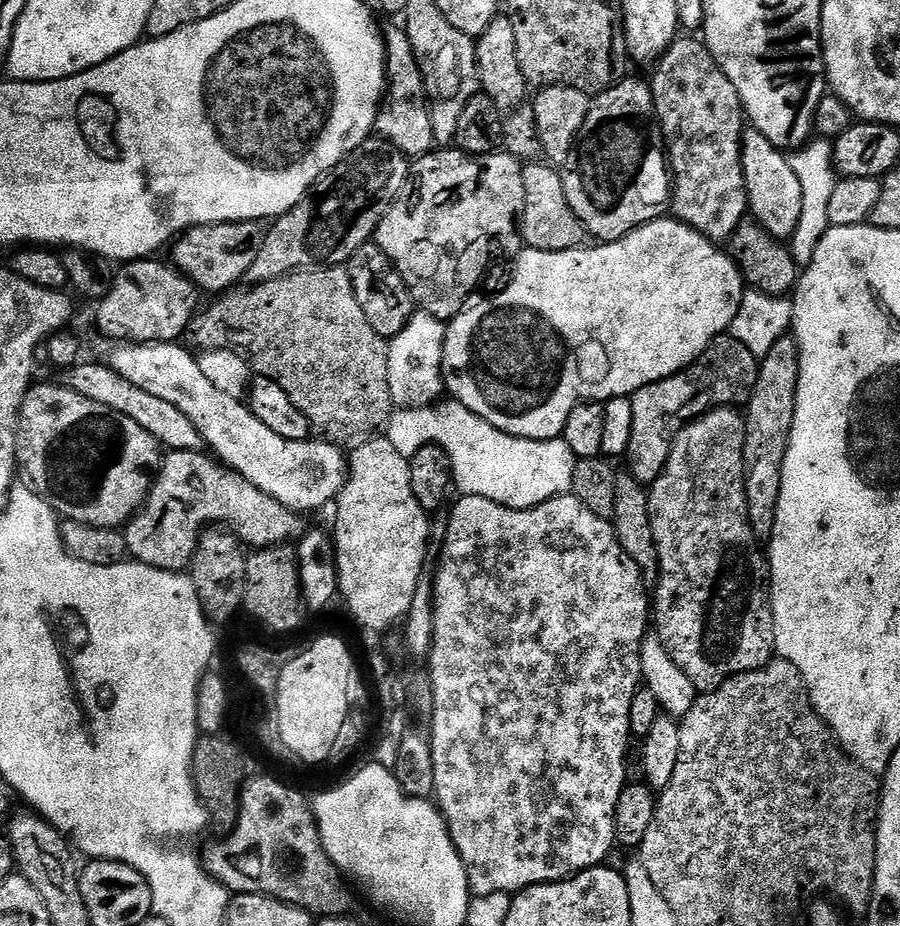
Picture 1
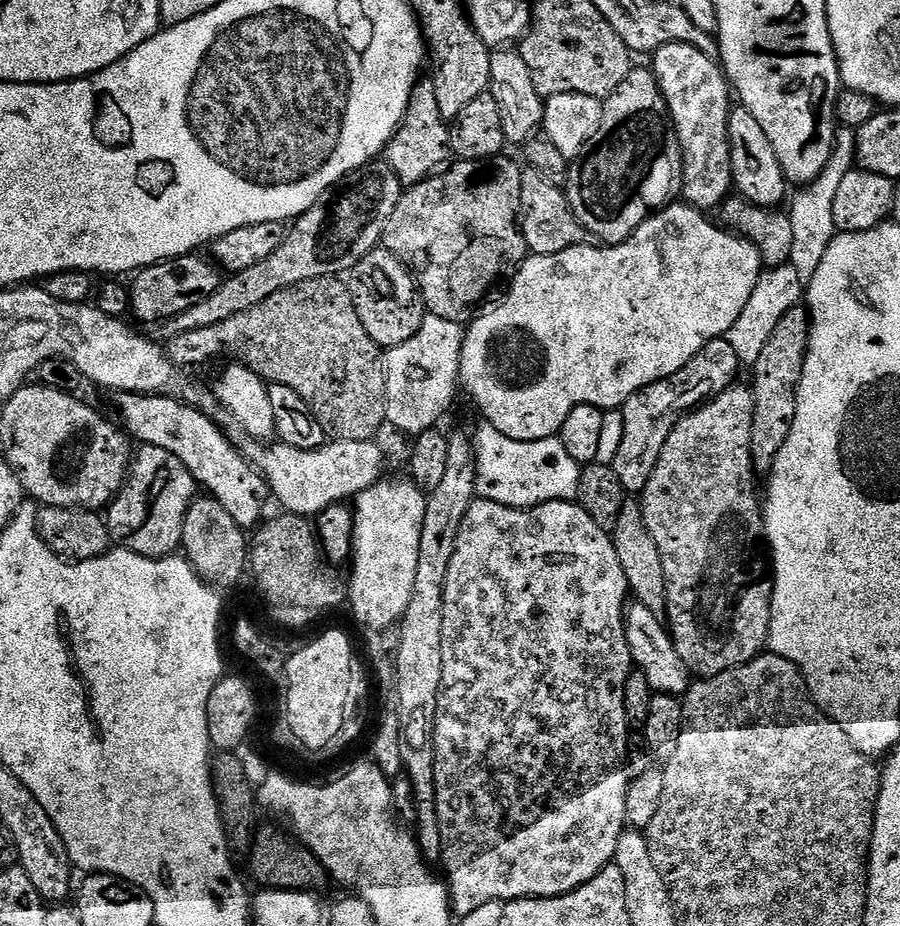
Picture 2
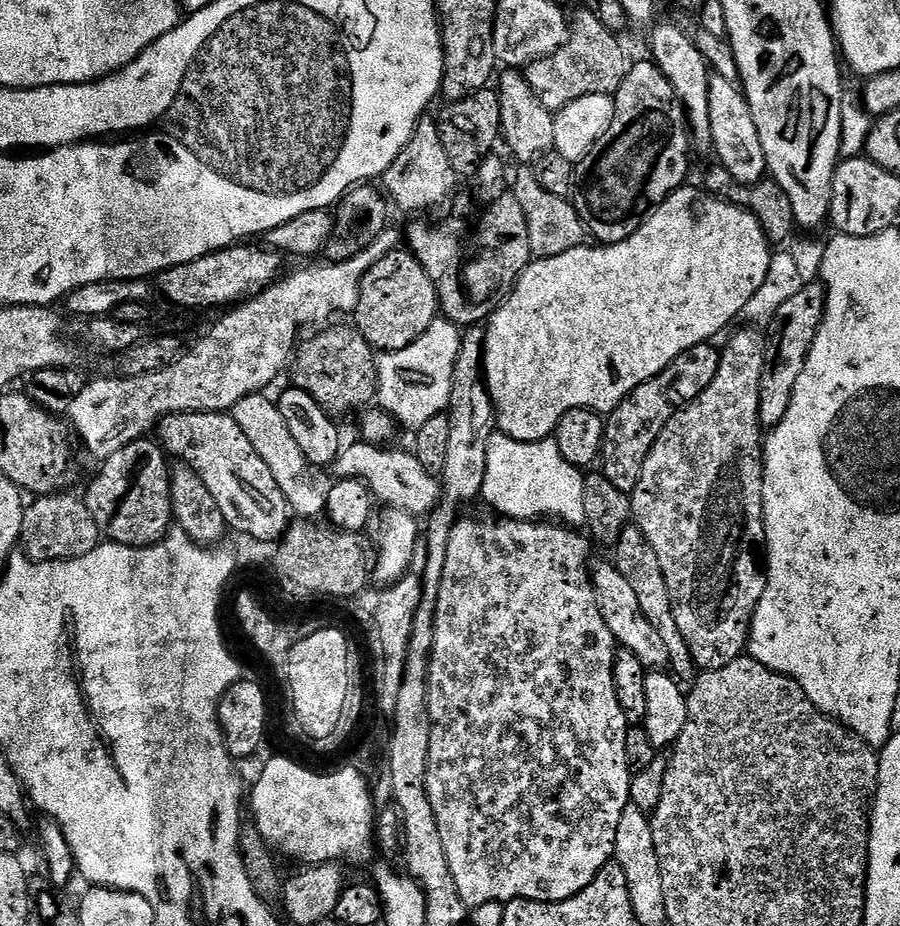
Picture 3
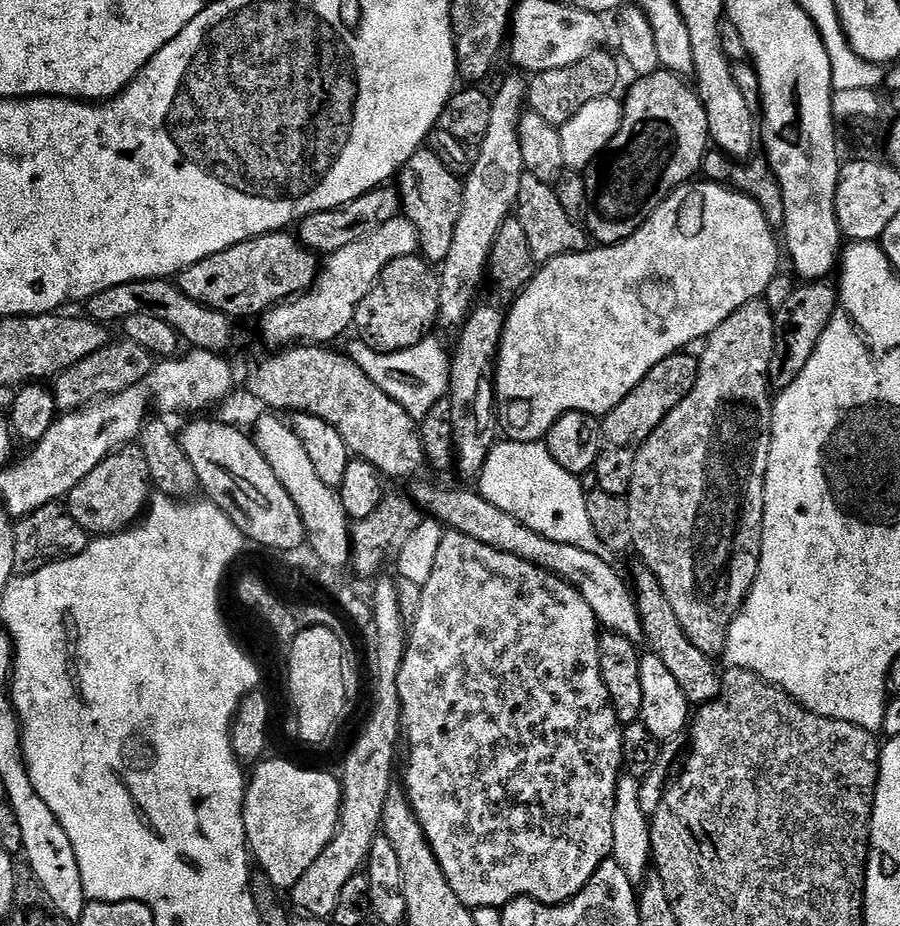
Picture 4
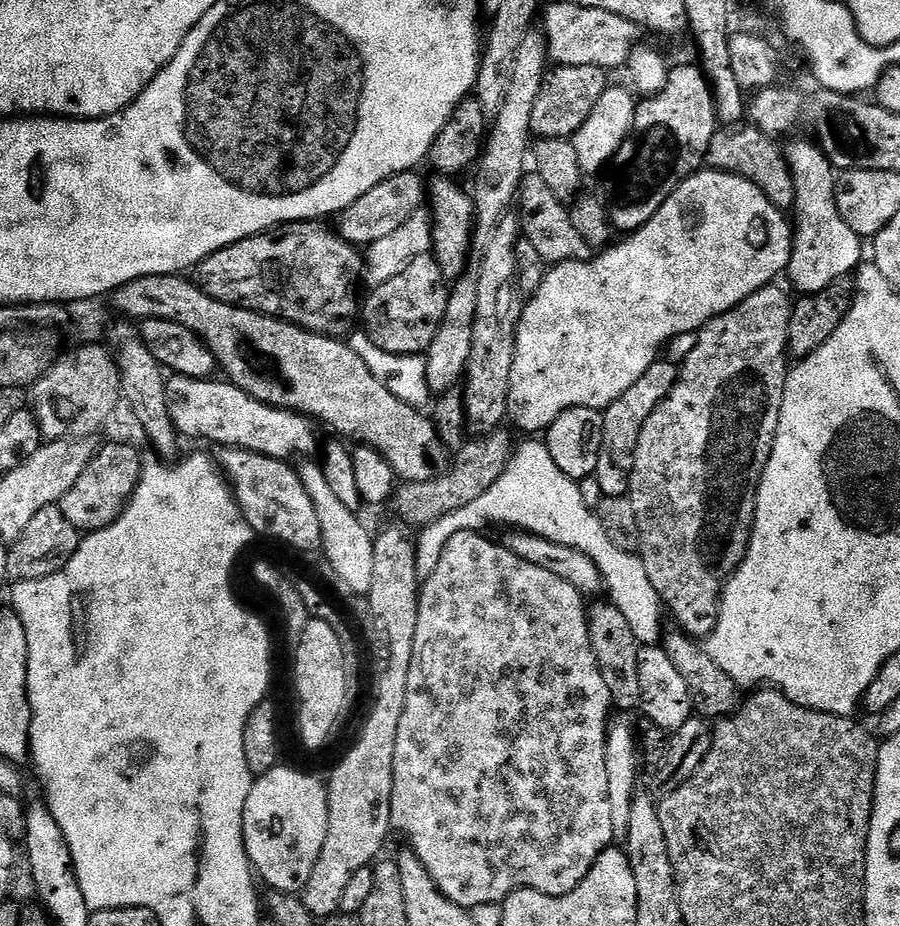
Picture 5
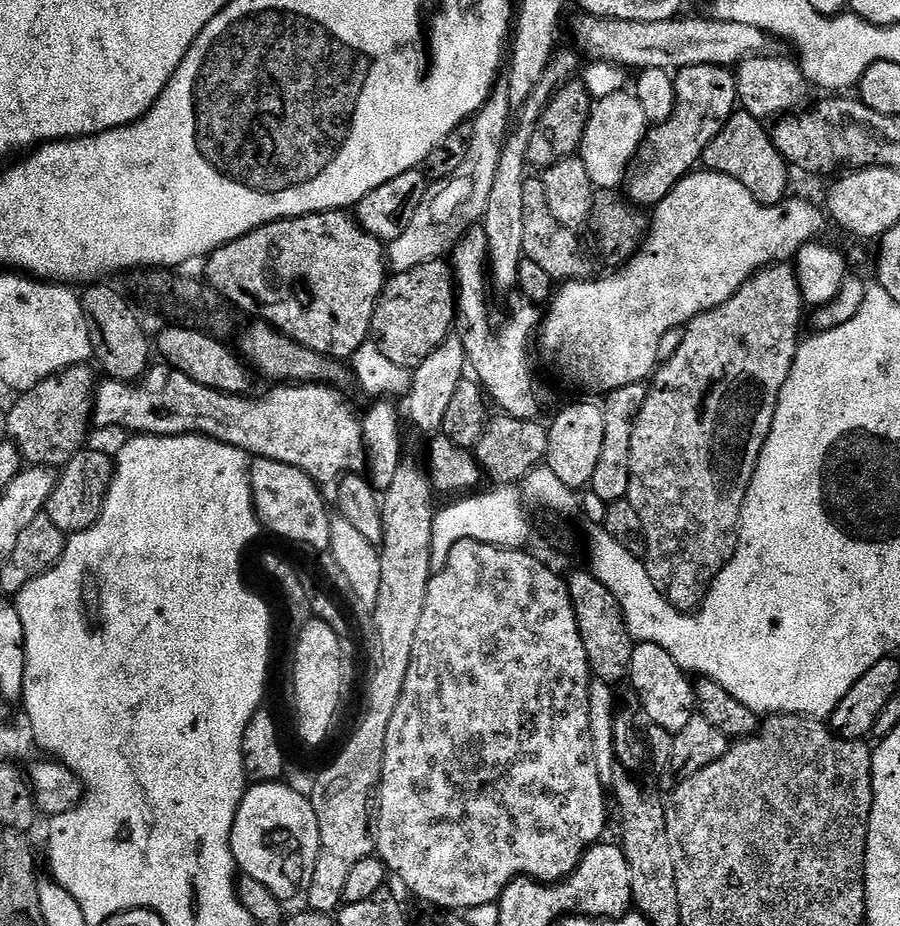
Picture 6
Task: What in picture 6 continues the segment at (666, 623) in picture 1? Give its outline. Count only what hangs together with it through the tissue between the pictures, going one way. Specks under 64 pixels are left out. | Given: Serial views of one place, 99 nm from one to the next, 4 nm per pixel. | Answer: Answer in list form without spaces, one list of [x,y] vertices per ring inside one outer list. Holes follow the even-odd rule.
[[[783,263],[774,264],[770,268],[761,268],[738,290],[738,294],[734,294],[734,298],[722,302],[722,306],[714,310],[703,312],[701,316],[695,316],[683,329],[684,337],[681,338],[676,353],[668,361],[665,359],[651,377],[648,397],[634,422],[634,438],[630,450],[630,486],[626,498],[632,503],[634,510],[638,510],[638,518],[642,518],[642,530],[646,534],[648,543],[646,563],[654,586],[674,607],[679,608],[685,614],[699,609],[708,594],[708,587],[715,582],[718,573],[728,565],[728,560],[736,553],[736,543],[740,537],[740,515],[746,498],[746,490],[754,478],[754,470],[758,466],[762,446],[770,434],[780,391],[792,369],[796,350],[802,343],[800,319],[803,318],[804,311],[806,311],[806,305],[804,296],[800,292],[795,267]]]

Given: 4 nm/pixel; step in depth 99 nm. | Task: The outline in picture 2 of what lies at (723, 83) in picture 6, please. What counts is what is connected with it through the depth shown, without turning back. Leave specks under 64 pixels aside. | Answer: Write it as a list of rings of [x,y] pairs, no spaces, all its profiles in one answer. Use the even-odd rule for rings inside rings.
[[[633,67],[632,73],[622,82],[622,86],[618,86],[618,90],[614,90],[614,94],[603,101],[602,111],[599,113],[595,132],[593,132],[591,138],[588,139],[588,144],[583,152],[575,157],[574,163],[569,167],[566,177],[566,195],[570,206],[574,210],[578,222],[587,230],[589,237],[596,239],[597,236],[597,238],[600,239],[597,241],[604,246],[620,244],[633,236],[638,230],[638,226],[642,226],[645,220],[648,219],[650,213],[655,214],[667,208],[669,204],[673,203],[674,198],[681,195],[683,178],[678,138],[676,137],[676,133],[672,131],[672,126],[668,118],[668,107],[664,101],[662,90],[656,81],[656,75],[647,67]]]

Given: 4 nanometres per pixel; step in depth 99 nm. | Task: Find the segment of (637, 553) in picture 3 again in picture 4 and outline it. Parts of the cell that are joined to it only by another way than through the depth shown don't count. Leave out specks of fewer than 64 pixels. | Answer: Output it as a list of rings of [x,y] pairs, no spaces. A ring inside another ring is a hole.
[[[643,562],[636,564],[630,580],[643,622],[644,640],[649,644],[650,652],[660,658],[663,665],[670,670],[671,676],[675,677],[690,705],[699,706],[714,700],[722,683],[721,673],[716,673],[717,661],[698,650],[698,646],[694,646],[690,638],[686,638],[686,630],[682,630],[682,624],[678,622],[678,616],[670,606],[670,600],[666,598],[657,576]]]

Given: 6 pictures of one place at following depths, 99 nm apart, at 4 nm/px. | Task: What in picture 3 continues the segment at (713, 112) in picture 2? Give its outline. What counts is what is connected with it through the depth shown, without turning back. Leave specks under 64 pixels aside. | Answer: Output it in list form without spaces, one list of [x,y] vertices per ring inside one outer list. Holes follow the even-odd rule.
[[[657,23],[651,29],[653,30],[651,59],[662,70],[662,74],[666,74],[666,82],[674,86],[674,94],[680,99],[680,106],[688,117],[690,139],[695,151],[711,153],[710,78],[713,73],[709,69],[706,58],[702,58],[698,46],[694,46],[694,42],[686,35],[679,23],[659,24]]]

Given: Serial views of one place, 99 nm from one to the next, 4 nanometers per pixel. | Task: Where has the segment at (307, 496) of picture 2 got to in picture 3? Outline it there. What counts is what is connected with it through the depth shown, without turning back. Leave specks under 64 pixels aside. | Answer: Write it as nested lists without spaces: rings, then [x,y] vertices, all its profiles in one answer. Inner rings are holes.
[[[357,442],[341,447],[334,465],[337,477],[354,478],[364,483],[372,491],[373,497],[384,504],[389,504],[400,514],[409,517],[427,517],[436,509],[442,495],[442,484],[433,473],[428,472],[422,462],[411,451],[399,452],[396,446],[379,446]]]

